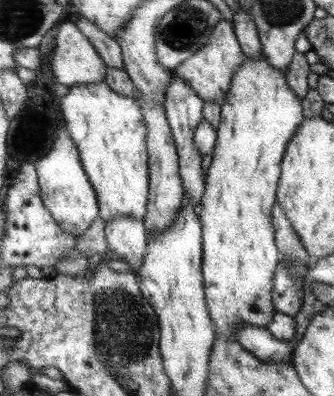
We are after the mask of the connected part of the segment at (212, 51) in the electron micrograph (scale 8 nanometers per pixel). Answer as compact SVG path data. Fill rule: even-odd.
M221 16L221 19L215 23L215 27L210 28L207 43L202 49L186 58L173 72L187 82L187 85L195 91L201 101L211 101L221 106L223 97L227 97L227 91L231 88L231 77L234 76L235 69L239 68L244 60L245 56L234 36L232 24Z

